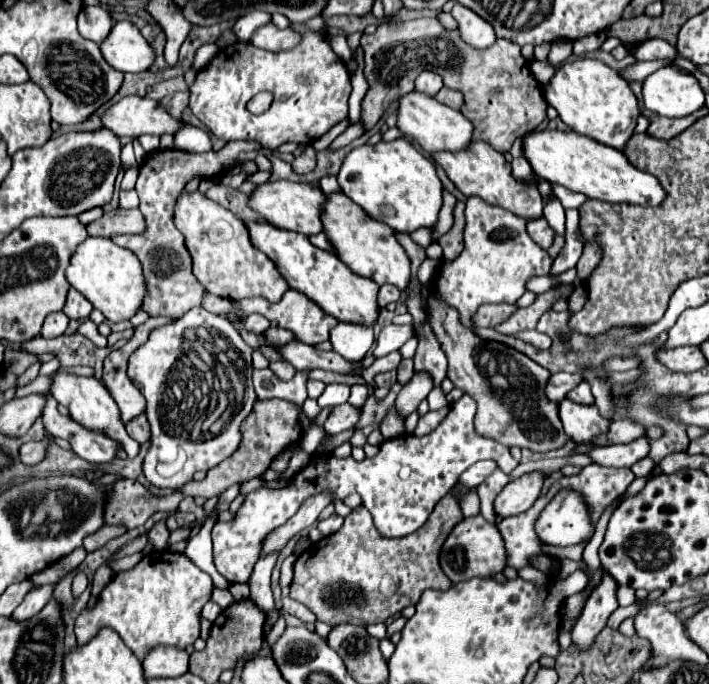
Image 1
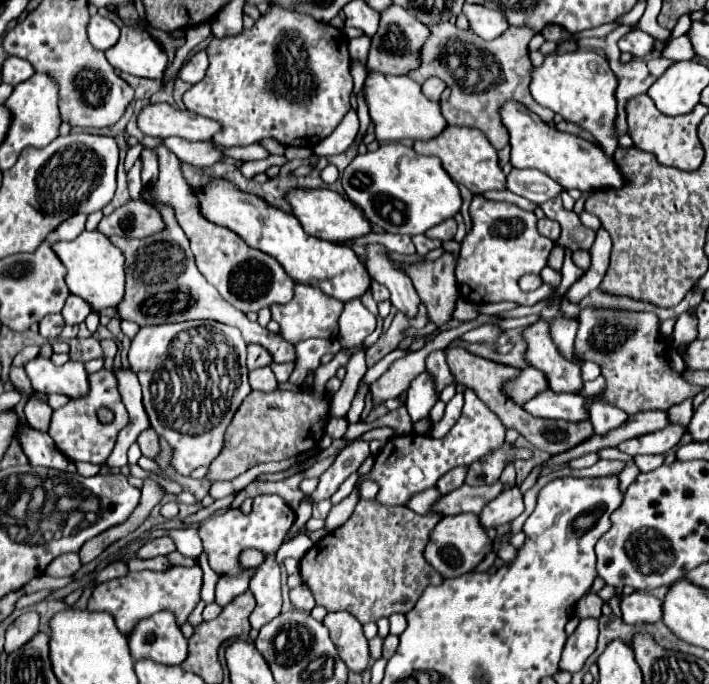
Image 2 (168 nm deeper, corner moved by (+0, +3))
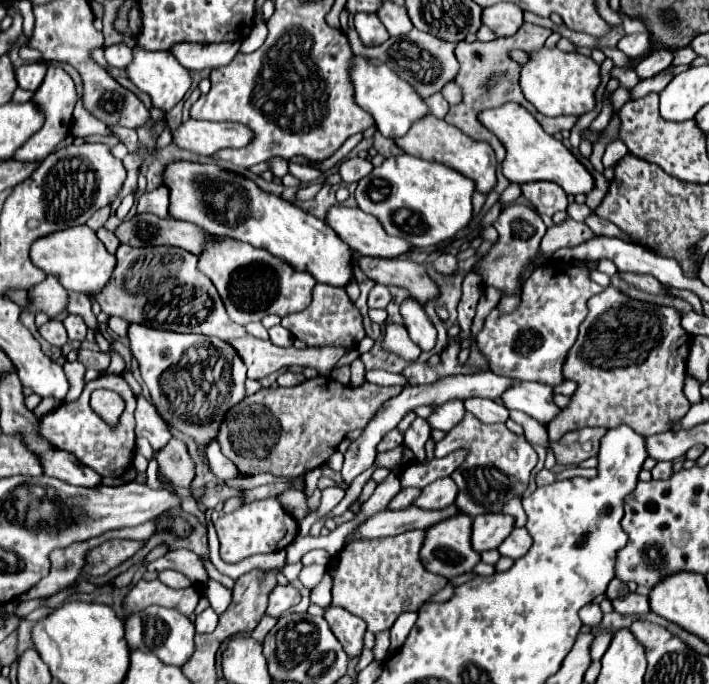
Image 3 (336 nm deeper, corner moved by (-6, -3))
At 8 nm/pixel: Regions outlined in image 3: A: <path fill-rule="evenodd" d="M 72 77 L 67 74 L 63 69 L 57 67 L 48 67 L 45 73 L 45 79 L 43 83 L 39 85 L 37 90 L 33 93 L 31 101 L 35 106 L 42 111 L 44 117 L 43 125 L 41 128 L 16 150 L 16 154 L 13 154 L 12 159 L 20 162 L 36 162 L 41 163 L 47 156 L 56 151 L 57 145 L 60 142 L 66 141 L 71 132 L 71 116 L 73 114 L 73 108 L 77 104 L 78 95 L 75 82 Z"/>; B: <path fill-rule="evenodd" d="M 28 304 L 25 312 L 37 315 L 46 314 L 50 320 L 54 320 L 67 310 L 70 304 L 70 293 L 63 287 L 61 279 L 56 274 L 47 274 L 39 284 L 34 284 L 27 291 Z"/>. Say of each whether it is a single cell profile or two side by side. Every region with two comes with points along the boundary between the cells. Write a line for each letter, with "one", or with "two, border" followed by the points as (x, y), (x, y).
A: one
B: one

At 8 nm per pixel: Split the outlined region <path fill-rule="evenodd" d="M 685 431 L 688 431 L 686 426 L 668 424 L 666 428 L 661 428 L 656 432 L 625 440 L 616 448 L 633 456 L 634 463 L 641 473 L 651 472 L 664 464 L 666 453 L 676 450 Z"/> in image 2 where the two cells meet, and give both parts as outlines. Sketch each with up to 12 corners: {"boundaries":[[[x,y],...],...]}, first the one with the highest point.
{"boundaries":[[[668,424],[616,448],[633,457],[676,450],[686,426]],[[637,455],[634,463],[641,473],[664,464],[664,455]]]}

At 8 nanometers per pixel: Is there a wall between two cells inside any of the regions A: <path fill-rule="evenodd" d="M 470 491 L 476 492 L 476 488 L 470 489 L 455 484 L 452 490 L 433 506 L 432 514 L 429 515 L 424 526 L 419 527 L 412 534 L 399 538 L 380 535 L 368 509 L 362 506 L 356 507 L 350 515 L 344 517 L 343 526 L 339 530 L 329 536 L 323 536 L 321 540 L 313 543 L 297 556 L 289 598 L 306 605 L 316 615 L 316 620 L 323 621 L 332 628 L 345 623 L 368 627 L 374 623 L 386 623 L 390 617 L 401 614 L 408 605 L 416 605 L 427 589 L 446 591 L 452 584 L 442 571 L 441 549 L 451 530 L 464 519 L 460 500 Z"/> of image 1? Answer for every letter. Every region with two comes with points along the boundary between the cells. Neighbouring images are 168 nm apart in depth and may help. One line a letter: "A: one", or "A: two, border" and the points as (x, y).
A: one

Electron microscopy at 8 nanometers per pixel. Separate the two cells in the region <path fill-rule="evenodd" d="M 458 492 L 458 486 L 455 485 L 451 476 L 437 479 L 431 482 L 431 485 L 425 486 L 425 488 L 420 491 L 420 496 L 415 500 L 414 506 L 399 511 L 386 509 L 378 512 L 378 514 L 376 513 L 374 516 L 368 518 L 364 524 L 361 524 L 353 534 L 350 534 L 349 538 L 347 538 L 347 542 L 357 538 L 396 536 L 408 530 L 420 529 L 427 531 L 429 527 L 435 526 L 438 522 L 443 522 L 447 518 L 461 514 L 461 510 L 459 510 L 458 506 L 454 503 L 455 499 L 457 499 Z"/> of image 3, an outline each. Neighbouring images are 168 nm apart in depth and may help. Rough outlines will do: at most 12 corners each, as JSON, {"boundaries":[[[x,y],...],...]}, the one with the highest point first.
{"boundaries":[[[451,476],[420,491],[414,505],[426,510],[455,502],[458,486]],[[455,503],[432,510],[415,505],[386,509],[368,518],[347,542],[357,538],[427,531],[459,514]]]}

